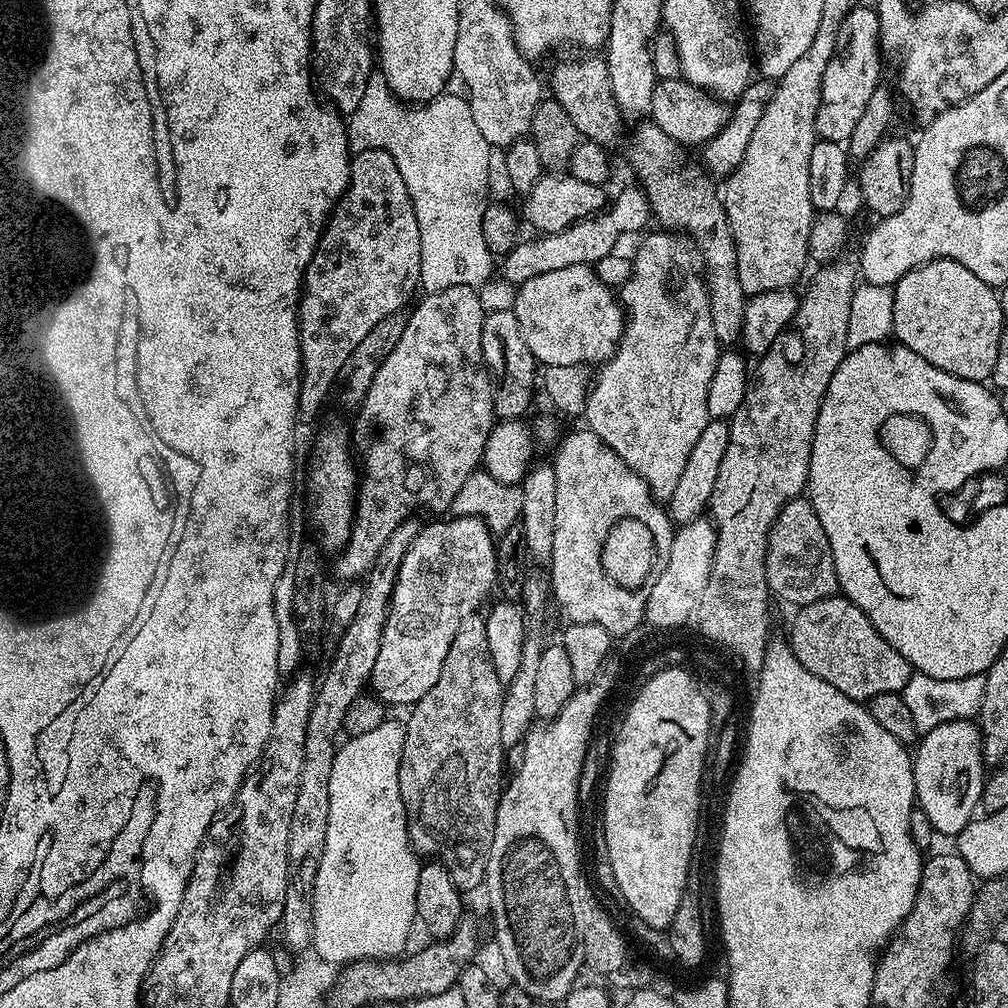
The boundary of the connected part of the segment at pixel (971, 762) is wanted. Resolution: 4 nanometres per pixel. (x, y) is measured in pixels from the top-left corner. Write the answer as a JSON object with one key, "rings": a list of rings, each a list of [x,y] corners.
{"rings":[[[955,720],[919,737],[912,756],[916,804],[941,837],[955,838],[977,815],[986,765],[979,727],[972,720]]]}

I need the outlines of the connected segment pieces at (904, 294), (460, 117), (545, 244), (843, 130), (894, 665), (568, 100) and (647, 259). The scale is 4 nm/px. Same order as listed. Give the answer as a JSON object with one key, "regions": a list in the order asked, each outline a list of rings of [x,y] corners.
{"regions":[[[[931,260],[906,273],[892,288],[892,297],[895,343],[914,350],[918,358],[926,358],[930,366],[938,366],[938,370],[946,370],[946,374],[954,374],[963,380],[991,381],[994,362],[998,359],[998,338],[1002,338],[1006,330],[1000,298],[993,285],[982,282],[978,274],[970,274],[970,270],[957,260]]],[[[370,82],[356,111],[349,113],[346,122],[349,151],[355,154],[362,150],[386,150],[397,163],[418,221],[422,253],[421,287],[427,293],[441,292],[458,285],[480,288],[493,277],[494,257],[482,235],[481,220],[486,207],[494,150],[475,125],[468,99],[461,93],[444,92],[423,106],[408,107],[395,98],[378,100],[385,92],[381,83]]],[[[639,186],[624,188],[620,192],[620,197],[611,204],[612,201],[595,216],[589,216],[585,220],[566,226],[566,230],[550,232],[536,238],[540,240],[526,241],[525,239],[517,243],[516,249],[503,257],[503,279],[512,285],[519,286],[538,274],[550,274],[550,270],[562,270],[566,266],[575,264],[595,266],[602,258],[617,251],[616,243],[623,236],[628,236],[631,232],[643,233],[648,220],[650,224],[648,197],[644,195],[643,188]]],[[[858,6],[850,10],[840,27],[834,58],[830,58],[830,66],[826,66],[822,82],[822,98],[816,115],[816,134],[819,139],[839,144],[849,140],[875,88],[882,82],[880,56],[880,19],[875,7]]],[[[837,594],[805,604],[797,612],[800,613],[792,620],[790,635],[792,653],[810,674],[822,678],[822,682],[830,682],[834,690],[850,699],[861,702],[873,700],[878,694],[903,693],[914,669],[894,646],[890,646],[890,642],[886,642],[886,638],[882,638],[882,634],[878,634],[878,630],[874,630],[870,618],[866,618],[854,602]]],[[[600,54],[581,56],[584,56],[581,60],[560,60],[553,66],[551,95],[562,106],[562,110],[566,110],[570,122],[574,122],[583,139],[612,146],[620,136],[622,113],[610,86],[607,59]]],[[[656,230],[653,236],[647,236],[634,253],[632,277],[618,292],[626,313],[624,337],[616,353],[599,365],[582,416],[588,419],[587,427],[646,481],[652,495],[667,502],[677,489],[691,450],[710,421],[707,396],[722,345],[714,334],[708,281],[699,252],[680,234]]]]}

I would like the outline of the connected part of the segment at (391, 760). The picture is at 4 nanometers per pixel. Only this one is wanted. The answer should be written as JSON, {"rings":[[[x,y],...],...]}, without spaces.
{"rings":[[[384,720],[373,728],[357,734],[353,740],[339,745],[334,758],[334,771],[330,773],[330,822],[326,826],[326,851],[322,853],[322,866],[318,866],[318,878],[314,878],[314,918],[312,919],[311,951],[321,956],[328,963],[337,966],[353,964],[355,960],[387,960],[396,958],[405,951],[408,939],[412,936],[412,923],[417,923],[416,895],[418,894],[418,874],[420,873],[421,857],[412,847],[408,837],[406,810],[402,802],[402,794],[398,786],[398,770],[404,749],[405,725],[396,720]]]}

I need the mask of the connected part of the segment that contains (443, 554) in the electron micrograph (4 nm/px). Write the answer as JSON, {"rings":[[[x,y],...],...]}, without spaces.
{"rings":[[[476,516],[444,519],[448,518],[437,519],[437,524],[425,523],[406,558],[402,558],[370,681],[371,691],[376,691],[384,704],[411,706],[420,701],[422,694],[438,682],[458,626],[485,607],[484,599],[498,584],[498,544],[491,529]]]}

